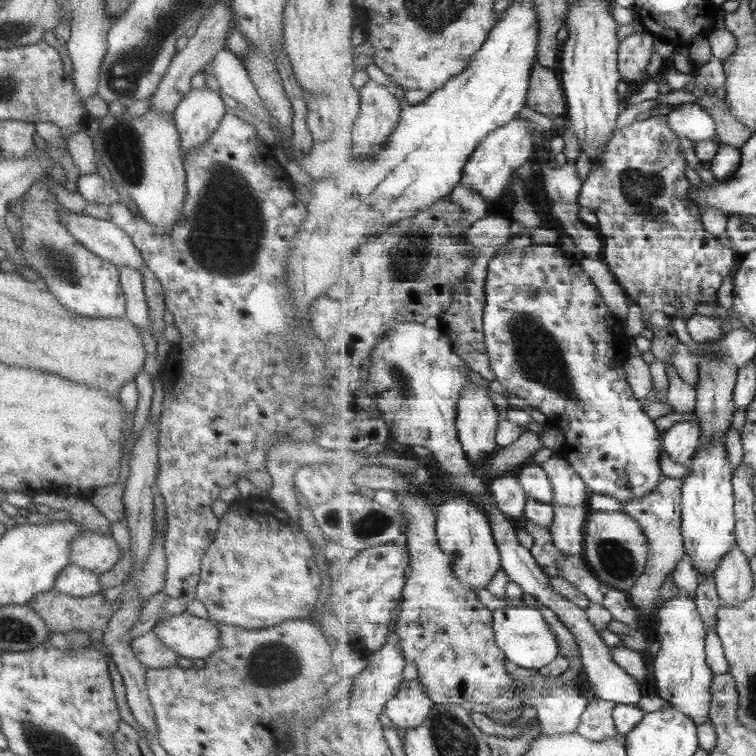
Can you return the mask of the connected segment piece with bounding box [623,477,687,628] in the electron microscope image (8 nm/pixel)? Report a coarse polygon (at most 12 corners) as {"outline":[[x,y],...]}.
{"outline":[[684,478],[623,504],[647,532],[647,572],[630,592],[640,626],[658,628],[660,589],[687,553]]}

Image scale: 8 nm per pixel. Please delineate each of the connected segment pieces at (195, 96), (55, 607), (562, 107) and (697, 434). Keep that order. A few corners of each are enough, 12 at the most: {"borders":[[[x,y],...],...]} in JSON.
{"borders":[[[191,88],[173,114],[182,156],[206,143],[228,107]],[[54,588],[29,605],[50,632],[104,632],[114,614],[100,594]],[[536,63],[528,107],[550,119],[567,115],[559,70]],[[682,422],[664,432],[672,461],[686,464],[703,438],[700,422]]]}

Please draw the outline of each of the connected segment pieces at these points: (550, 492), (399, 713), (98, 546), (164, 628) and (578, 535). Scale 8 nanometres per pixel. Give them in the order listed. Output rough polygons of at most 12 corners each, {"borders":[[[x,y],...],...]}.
{"borders":[[[540,464],[522,468],[527,496],[554,505],[555,486]],[[417,678],[404,681],[386,713],[394,728],[425,725],[436,703]],[[84,530],[70,542],[72,565],[100,575],[119,562],[111,534]],[[187,610],[156,622],[164,645],[208,658],[220,644],[216,622]],[[589,504],[558,507],[551,532],[556,546],[584,556]]]}

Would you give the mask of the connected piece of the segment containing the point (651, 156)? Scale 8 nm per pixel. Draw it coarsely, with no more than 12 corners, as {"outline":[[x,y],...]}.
{"outline":[[669,114],[618,129],[578,198],[642,320],[720,300]]}

